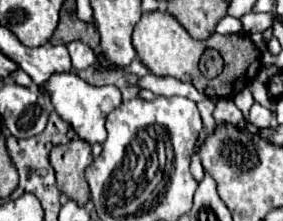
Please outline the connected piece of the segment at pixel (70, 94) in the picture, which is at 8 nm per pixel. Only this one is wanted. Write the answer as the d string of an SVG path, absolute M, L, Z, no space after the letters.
M53 73L43 93L51 99L55 113L67 121L83 141L91 145L105 141L105 119L117 105L121 105L121 93L117 87L93 87L75 73Z

